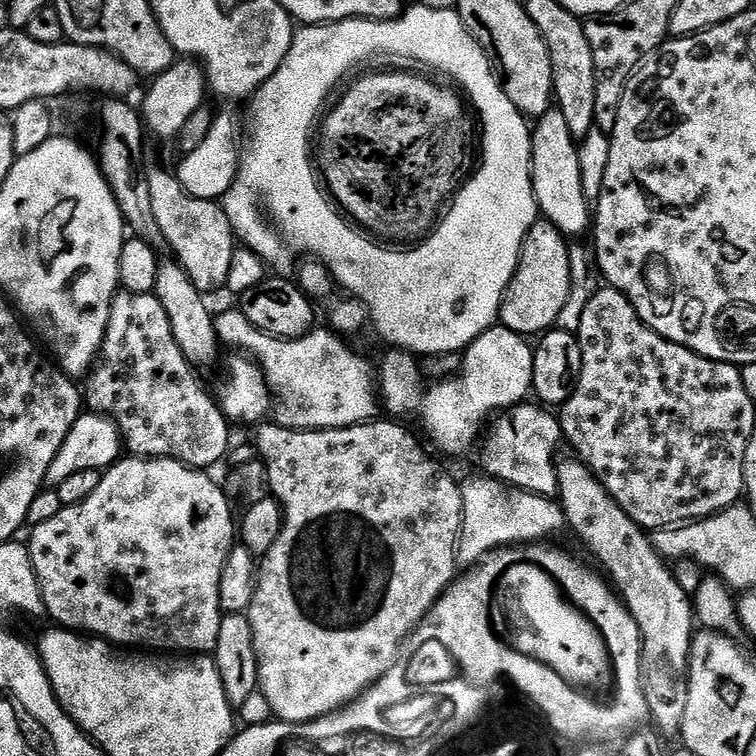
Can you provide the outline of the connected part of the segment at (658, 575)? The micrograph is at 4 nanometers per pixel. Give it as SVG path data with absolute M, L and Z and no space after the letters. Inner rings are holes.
M575 463L559 465L558 503L564 510L567 527L576 531L577 538L608 571L635 631L636 628L640 631L640 681L650 720L657 724L655 727L665 737L675 737L686 714L686 698L690 698L688 659L694 635L693 601L672 577L668 569L671 567L664 557L652 547L649 533L620 509L612 495L601 486L600 479L586 465Z

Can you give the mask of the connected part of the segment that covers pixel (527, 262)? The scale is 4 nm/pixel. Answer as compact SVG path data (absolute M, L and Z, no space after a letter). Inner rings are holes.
M540 218L526 234L516 273L510 278L500 304L499 323L525 338L536 338L559 321L562 306L570 298L571 272L569 241L550 221Z

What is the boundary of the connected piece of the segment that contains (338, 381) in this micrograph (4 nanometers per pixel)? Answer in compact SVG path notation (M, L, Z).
M236 306L226 309L225 312L217 311L214 319L217 341L221 345L229 344L232 350L247 354L259 364L269 392L278 401L274 408L274 422L278 426L295 432L316 432L320 428L349 428L355 424L366 424L377 415L378 392L374 387L373 369L371 372L367 362L362 357L355 356L339 340L341 337L335 331L334 333L327 332L326 329L320 328L321 326L316 326L305 336L299 336L293 340L280 340L276 336L258 330L250 322L246 322L246 314L242 314Z

